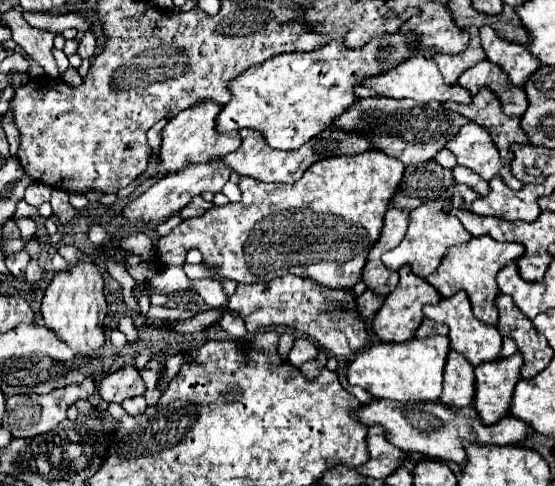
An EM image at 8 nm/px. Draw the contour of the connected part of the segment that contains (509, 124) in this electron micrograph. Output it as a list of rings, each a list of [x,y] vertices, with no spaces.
[[[482,88],[470,104],[456,104],[450,102],[450,108],[466,118],[470,118],[472,122],[484,126],[490,130],[502,158],[506,162],[514,160],[514,152],[512,152],[512,144],[520,142],[526,134],[520,128],[520,118],[518,116],[506,116],[502,112],[502,102],[498,98],[498,94],[494,94],[490,88]]]

